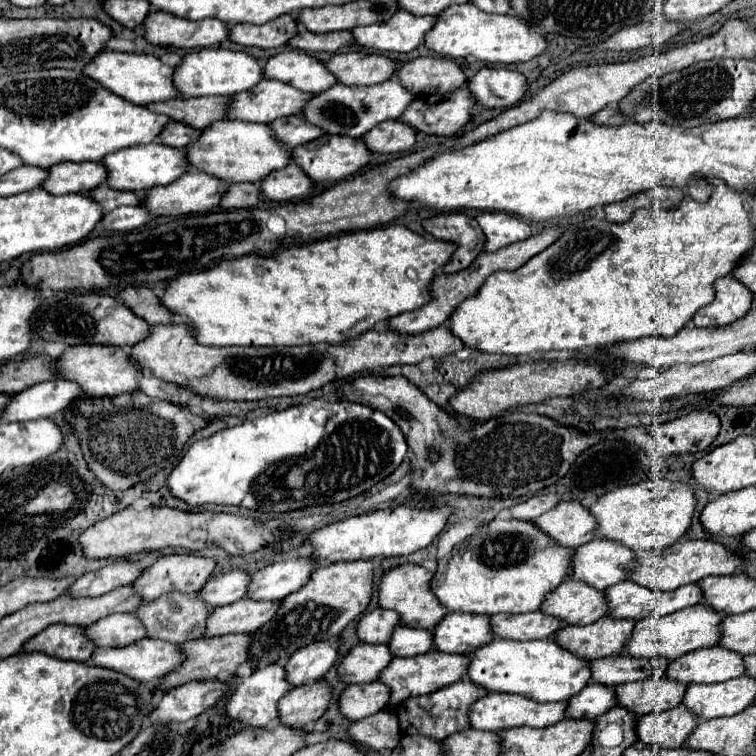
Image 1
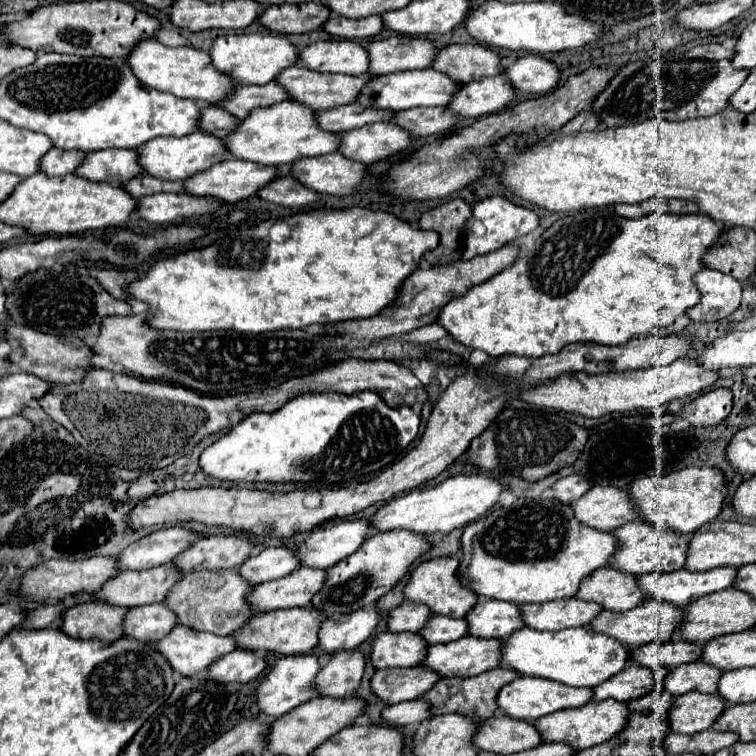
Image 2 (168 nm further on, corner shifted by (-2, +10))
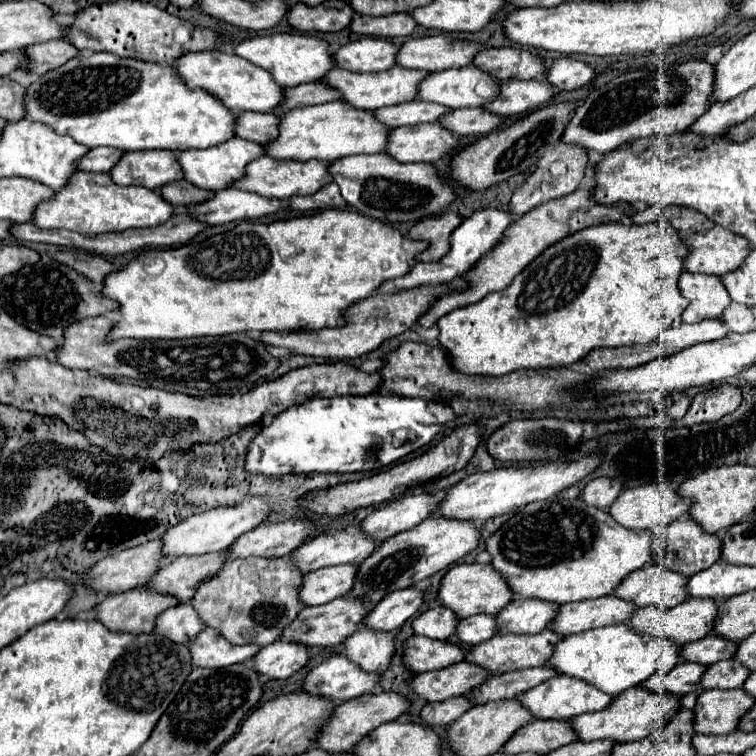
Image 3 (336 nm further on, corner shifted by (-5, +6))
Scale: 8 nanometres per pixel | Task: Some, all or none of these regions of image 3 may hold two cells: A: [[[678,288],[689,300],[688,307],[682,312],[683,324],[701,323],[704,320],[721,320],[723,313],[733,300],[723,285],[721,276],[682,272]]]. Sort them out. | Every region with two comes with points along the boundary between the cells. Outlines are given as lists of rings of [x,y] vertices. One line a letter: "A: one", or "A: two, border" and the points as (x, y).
A: one

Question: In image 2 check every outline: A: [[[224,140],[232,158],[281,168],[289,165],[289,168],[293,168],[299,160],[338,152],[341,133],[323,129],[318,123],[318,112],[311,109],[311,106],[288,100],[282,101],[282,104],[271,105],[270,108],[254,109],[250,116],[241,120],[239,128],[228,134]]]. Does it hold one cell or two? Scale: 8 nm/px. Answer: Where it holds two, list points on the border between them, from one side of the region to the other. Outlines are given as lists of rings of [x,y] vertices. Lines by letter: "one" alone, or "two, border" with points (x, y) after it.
A: one

